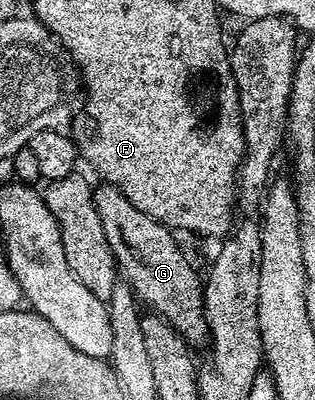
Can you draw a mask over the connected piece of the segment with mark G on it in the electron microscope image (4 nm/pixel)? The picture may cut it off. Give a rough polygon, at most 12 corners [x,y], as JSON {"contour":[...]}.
{"contour":[[112,184],[93,194],[136,299],[188,345],[210,332],[203,282],[169,228]]}

